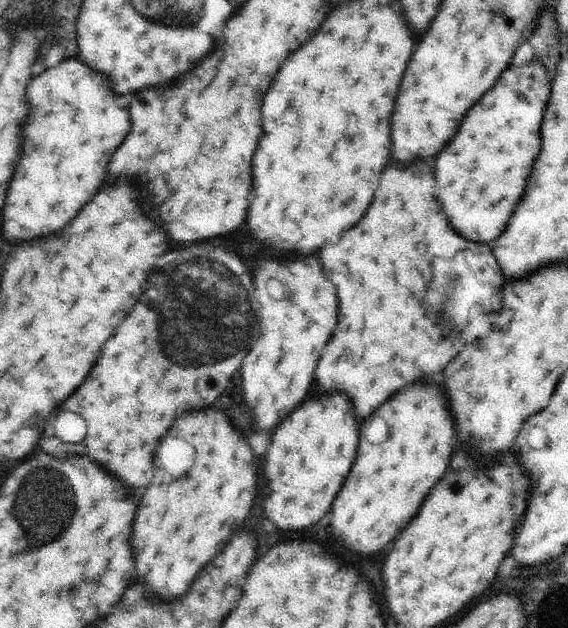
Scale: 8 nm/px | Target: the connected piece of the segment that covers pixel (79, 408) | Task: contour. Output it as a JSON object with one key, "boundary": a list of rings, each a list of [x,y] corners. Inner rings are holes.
{"boundary":[[[201,242],[201,244],[183,244],[179,248],[173,248],[169,254],[161,256],[159,262],[155,262],[151,274],[147,276],[147,282],[145,286],[155,286],[155,288],[149,288],[141,298],[139,302],[133,306],[131,314],[125,318],[125,322],[119,326],[119,330],[115,330],[115,334],[107,340],[107,346],[103,346],[103,354],[101,358],[97,360],[97,364],[93,366],[91,374],[87,374],[87,378],[83,380],[83,386],[79,386],[55,412],[63,412],[63,410],[69,410],[69,412],[75,412],[75,414],[81,414],[89,426],[87,430],[87,438],[81,442],[81,444],[63,444],[61,440],[57,440],[55,436],[51,436],[41,448],[43,452],[47,454],[53,454],[57,458],[63,458],[65,454],[89,454],[93,456],[99,464],[103,464],[107,470],[111,470],[113,474],[117,474],[127,486],[131,486],[133,490],[137,490],[137,494],[141,496],[145,492],[145,488],[149,486],[151,478],[153,478],[153,458],[155,458],[155,452],[157,452],[157,446],[161,442],[161,438],[165,436],[165,432],[171,428],[171,424],[175,422],[175,418],[179,414],[183,414],[183,410],[189,410],[189,408],[207,408],[211,406],[219,394],[223,394],[223,390],[227,388],[229,384],[229,378],[233,376],[233,372],[241,366],[243,358],[249,354],[249,350],[255,346],[257,338],[259,338],[259,306],[257,302],[253,304],[253,280],[251,280],[251,272],[249,268],[241,262],[241,258],[233,252],[233,250],[227,250],[227,248],[221,248],[221,246],[215,246],[213,242]]]}

